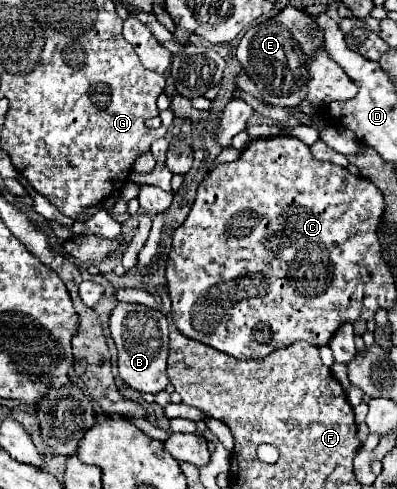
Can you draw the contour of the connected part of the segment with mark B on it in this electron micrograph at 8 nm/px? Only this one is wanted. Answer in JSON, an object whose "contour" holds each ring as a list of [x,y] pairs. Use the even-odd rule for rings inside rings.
{"contour":[[[117,303],[109,319],[111,335],[119,351],[119,377],[139,393],[159,393],[169,385],[165,373],[169,351],[169,321],[163,313],[133,303]]]}

